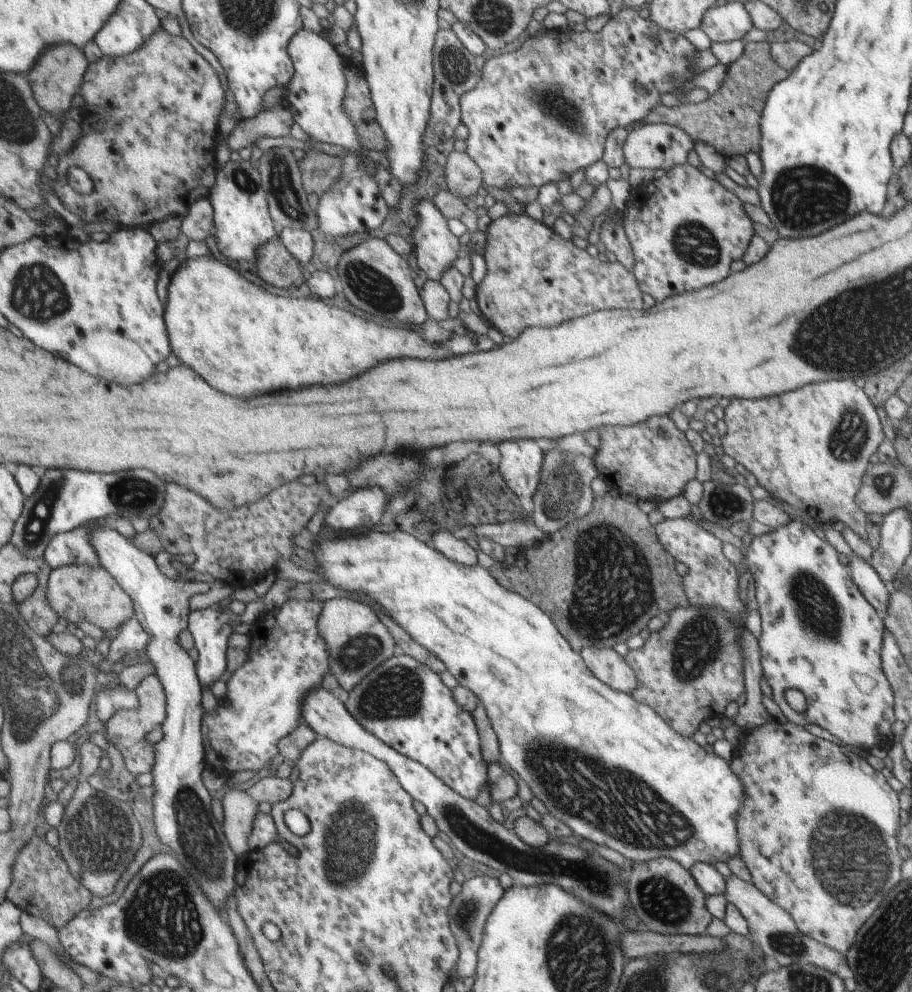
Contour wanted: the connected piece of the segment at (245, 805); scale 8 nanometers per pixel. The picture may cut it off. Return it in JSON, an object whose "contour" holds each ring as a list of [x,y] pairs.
{"contour":[[[233,789],[221,801],[224,833],[233,852],[241,858],[251,852],[249,841],[259,812],[259,803],[246,791]]]}

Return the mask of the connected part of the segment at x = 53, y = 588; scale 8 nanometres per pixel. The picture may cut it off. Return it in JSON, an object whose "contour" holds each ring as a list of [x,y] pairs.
{"contour":[[[71,565],[52,571],[46,597],[48,604],[67,621],[78,625],[82,621],[97,625],[103,632],[116,630],[137,619],[133,599],[123,590],[115,577],[103,566],[95,569],[86,565]]]}

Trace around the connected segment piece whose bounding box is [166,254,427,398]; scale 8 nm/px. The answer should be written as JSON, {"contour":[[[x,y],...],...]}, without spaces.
{"contour":[[[210,254],[187,259],[172,274],[168,285],[166,324],[172,353],[177,359],[205,376],[205,380],[215,388],[221,388],[221,392],[245,398],[279,390],[297,390],[313,384],[337,384],[391,358],[427,356],[427,342],[423,342],[412,328],[365,320],[351,310],[331,306],[315,296],[292,298],[271,294]]]}

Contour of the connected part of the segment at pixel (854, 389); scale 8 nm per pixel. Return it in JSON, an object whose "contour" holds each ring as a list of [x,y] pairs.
{"contour":[[[853,379],[819,380],[784,394],[761,400],[731,398],[722,417],[726,426],[726,433],[720,438],[722,451],[753,474],[756,484],[770,496],[779,498],[781,502],[805,512],[819,522],[830,524],[840,520],[867,542],[866,514],[857,506],[854,498],[869,456],[877,450],[877,444],[883,441],[881,426],[871,402],[863,390],[853,384]]]}

